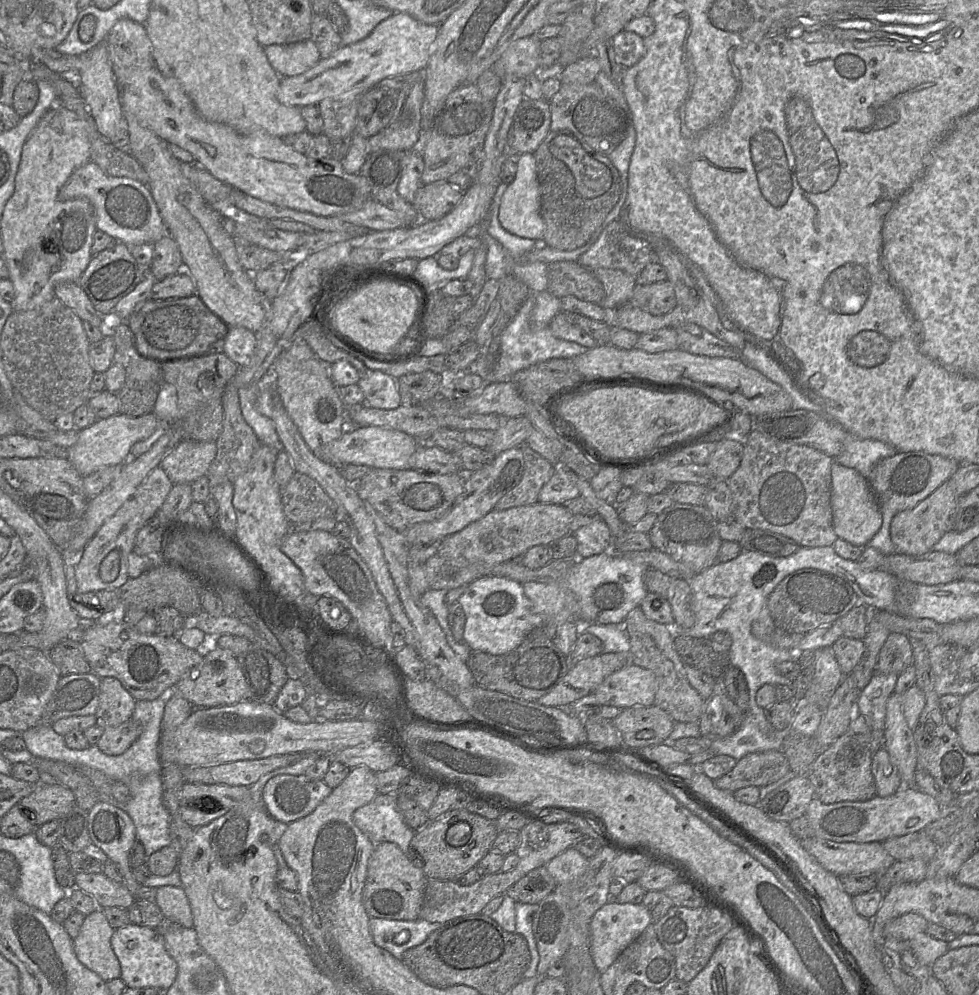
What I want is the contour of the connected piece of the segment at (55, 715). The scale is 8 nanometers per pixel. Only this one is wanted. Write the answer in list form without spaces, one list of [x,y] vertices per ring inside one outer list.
[[[89,672],[61,676],[57,686],[46,705],[40,724],[52,725],[54,722],[72,716],[95,715],[99,705],[100,677]]]

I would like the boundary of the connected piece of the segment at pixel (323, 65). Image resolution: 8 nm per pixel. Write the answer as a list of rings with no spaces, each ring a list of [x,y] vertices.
[[[395,12],[390,17],[382,20],[363,40],[345,46],[342,45],[330,57],[320,59],[316,65],[307,71],[281,79],[277,99],[284,105],[299,108],[317,105],[325,98],[354,99],[359,98],[387,77],[423,71],[430,59],[438,31],[439,25],[424,24],[409,14]]]

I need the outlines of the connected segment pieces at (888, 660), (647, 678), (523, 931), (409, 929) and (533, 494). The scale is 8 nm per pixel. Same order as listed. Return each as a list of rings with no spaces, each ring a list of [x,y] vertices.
[[[890,633],[880,650],[876,672],[899,675],[913,663],[911,641],[902,634]]]
[[[633,663],[608,675],[593,691],[600,705],[620,709],[653,705],[655,692],[653,672]]]
[[[515,903],[515,933],[523,936],[527,941],[531,960],[524,973],[524,978],[532,978],[537,975],[537,967],[539,964],[539,953],[533,934],[533,915],[538,909],[538,904]]]
[[[375,917],[369,919],[374,943],[401,961],[406,950],[422,944],[441,925],[421,918],[413,921]]]
[[[528,445],[521,446],[525,469],[520,482],[506,493],[495,505],[495,510],[506,510],[538,502],[542,487],[549,481],[556,467],[533,451]]]

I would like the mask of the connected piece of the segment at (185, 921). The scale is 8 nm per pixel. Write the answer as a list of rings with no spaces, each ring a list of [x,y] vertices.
[[[158,887],[155,903],[169,922],[185,928],[194,928],[191,906],[182,887]]]

